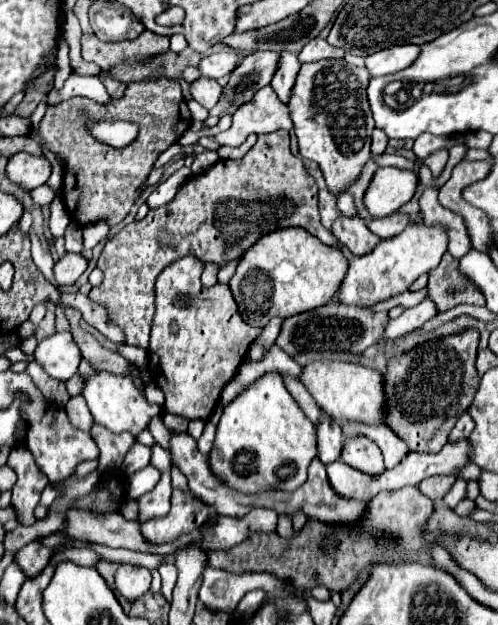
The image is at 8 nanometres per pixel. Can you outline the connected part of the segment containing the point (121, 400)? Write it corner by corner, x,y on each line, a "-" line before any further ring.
106,370
94,372
94,374
84,378
82,396
88,402
88,408
90,408
92,416
94,416
94,422
106,426
114,434
132,432
136,436
142,428
146,428
146,424
148,424
148,420
152,416
162,412
158,406
150,406
146,402
146,398
136,390
136,386
134,386
130,376
118,376
118,374
106,372

